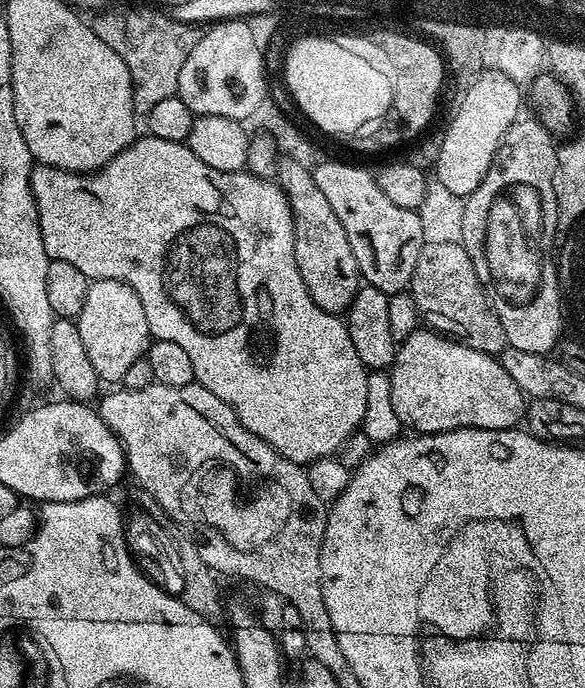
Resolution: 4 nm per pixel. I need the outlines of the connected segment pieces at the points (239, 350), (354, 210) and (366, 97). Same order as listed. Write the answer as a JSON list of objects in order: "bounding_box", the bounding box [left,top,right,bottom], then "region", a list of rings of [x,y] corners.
[{"bounding_box":[32,134,370,466],"region":[[[144,134],[133,140],[126,150],[119,152],[100,171],[91,174],[67,172],[66,170],[51,168],[45,164],[36,164],[32,170],[32,193],[38,206],[40,233],[42,234],[42,242],[46,246],[46,254],[49,260],[70,262],[70,266],[75,266],[77,270],[82,270],[82,274],[86,274],[89,281],[117,280],[126,286],[130,286],[134,290],[134,294],[138,294],[138,298],[142,302],[142,310],[146,310],[146,322],[148,323],[149,333],[156,340],[178,342],[178,346],[182,346],[182,350],[186,350],[186,354],[194,366],[195,383],[202,385],[206,390],[210,390],[210,394],[222,398],[222,402],[230,405],[236,417],[240,419],[240,424],[246,430],[250,430],[250,434],[262,438],[262,442],[266,442],[271,448],[278,450],[278,454],[290,458],[290,462],[307,466],[314,460],[321,460],[327,456],[336,456],[339,453],[339,448],[351,438],[352,431],[355,428],[357,431],[363,425],[364,415],[366,414],[366,386],[368,385],[370,372],[358,358],[358,350],[354,350],[354,342],[350,342],[347,323],[340,316],[331,316],[326,310],[322,310],[316,305],[314,298],[310,298],[310,294],[306,290],[306,282],[302,282],[302,274],[298,270],[294,246],[274,246],[274,248],[268,248],[268,250],[274,250],[276,254],[274,256],[272,254],[270,256],[262,256],[262,258],[258,256],[258,258],[254,258],[254,266],[242,266],[240,276],[244,278],[242,292],[244,292],[246,300],[174,300],[170,296],[162,296],[162,292],[160,292],[160,278],[158,278],[160,276],[160,262],[162,262],[160,256],[164,254],[164,248],[166,248],[168,240],[178,230],[182,230],[184,226],[196,222],[202,216],[202,212],[206,208],[206,204],[204,204],[206,192],[212,194],[216,188],[224,192],[226,190],[224,182],[228,182],[228,180],[249,180],[250,177],[252,175],[247,170],[223,172],[222,170],[214,170],[210,166],[206,166],[200,158],[188,149],[187,143],[166,142],[157,136]]]},{"bounding_box":[311,158,425,294],"region":[[[324,158],[311,169],[311,174],[334,214],[338,214],[342,230],[346,230],[363,283],[373,284],[389,294],[405,291],[411,285],[418,254],[425,245],[419,211],[394,206],[394,202],[382,194],[375,175],[356,164]]]},{"bounding_box":[284,36,389,136],"region":[[[304,36],[293,42],[284,60],[284,80],[297,106],[332,136],[356,134],[378,122],[389,100],[388,83],[376,64],[324,36]]]}]

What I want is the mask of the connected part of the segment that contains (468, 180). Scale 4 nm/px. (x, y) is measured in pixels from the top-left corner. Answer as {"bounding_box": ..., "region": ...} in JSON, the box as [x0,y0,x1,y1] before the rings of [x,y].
{"bounding_box":[434,72,522,198],"region":[[[481,72],[477,81],[463,89],[461,105],[451,113],[452,121],[449,122],[448,129],[443,129],[440,141],[441,153],[438,154],[438,162],[434,167],[434,179],[442,182],[446,190],[465,198],[474,190],[478,190],[482,178],[486,178],[486,170],[490,170],[494,162],[495,152],[499,150],[506,130],[510,130],[510,126],[521,115],[520,92],[522,92],[521,85],[515,84],[501,72]]]}

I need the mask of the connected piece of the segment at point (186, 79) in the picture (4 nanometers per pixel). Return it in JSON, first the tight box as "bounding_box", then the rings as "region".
{"bounding_box":[178,19,265,122],"region":[[[243,19],[219,21],[211,25],[201,35],[198,46],[194,46],[194,50],[190,50],[190,58],[186,58],[186,66],[182,66],[182,78],[178,78],[178,86],[180,87],[178,95],[182,98],[182,102],[186,102],[186,106],[190,106],[190,110],[196,116],[221,116],[222,118],[230,118],[241,122],[247,121],[247,116],[254,115],[258,110],[260,112],[262,108],[260,103],[264,100],[264,55],[265,53],[258,46],[254,46],[249,27]]]}

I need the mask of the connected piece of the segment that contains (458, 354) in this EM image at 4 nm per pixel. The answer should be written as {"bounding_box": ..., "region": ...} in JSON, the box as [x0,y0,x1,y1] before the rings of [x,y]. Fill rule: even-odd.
{"bounding_box":[390,330,526,434],"region":[[[417,330],[397,347],[396,360],[390,369],[390,398],[401,425],[412,428],[408,430],[416,434],[453,432],[459,428],[515,428],[526,416],[526,397],[496,356],[487,356],[435,330]]]}

